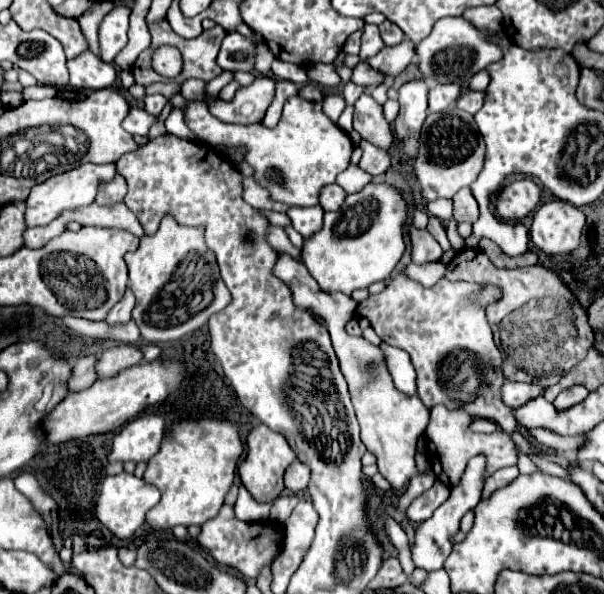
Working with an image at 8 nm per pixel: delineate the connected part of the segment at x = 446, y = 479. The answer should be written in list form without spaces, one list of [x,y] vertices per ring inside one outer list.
[[[437,404],[431,408],[431,422],[425,430],[425,438],[427,438],[427,446],[429,446],[427,456],[431,462],[429,466],[435,472],[437,480],[441,480],[449,488],[459,484],[469,458],[473,458],[475,454],[483,454],[487,458],[485,476],[491,476],[499,468],[517,464],[517,446],[513,444],[509,434],[505,434],[501,430],[497,430],[493,434],[477,434],[469,428],[471,422],[473,422],[473,418],[463,410],[447,410],[447,406],[443,406],[443,404]]]

